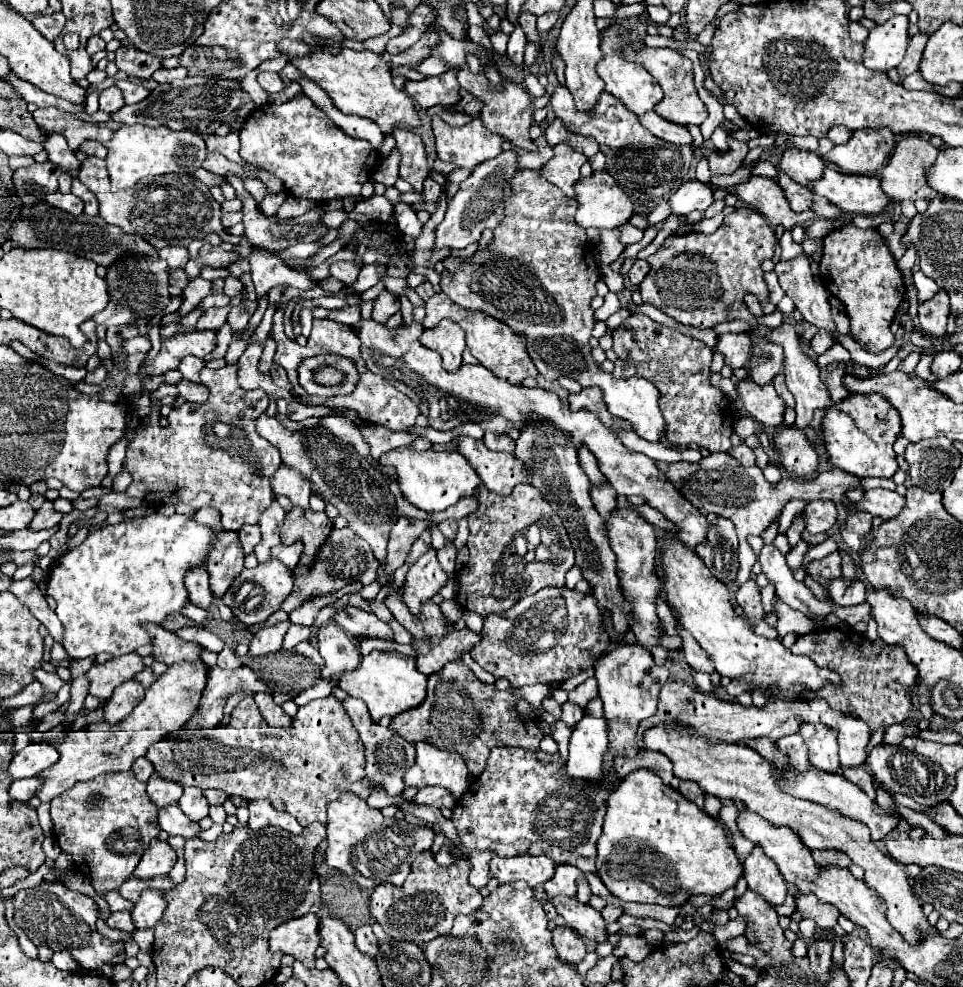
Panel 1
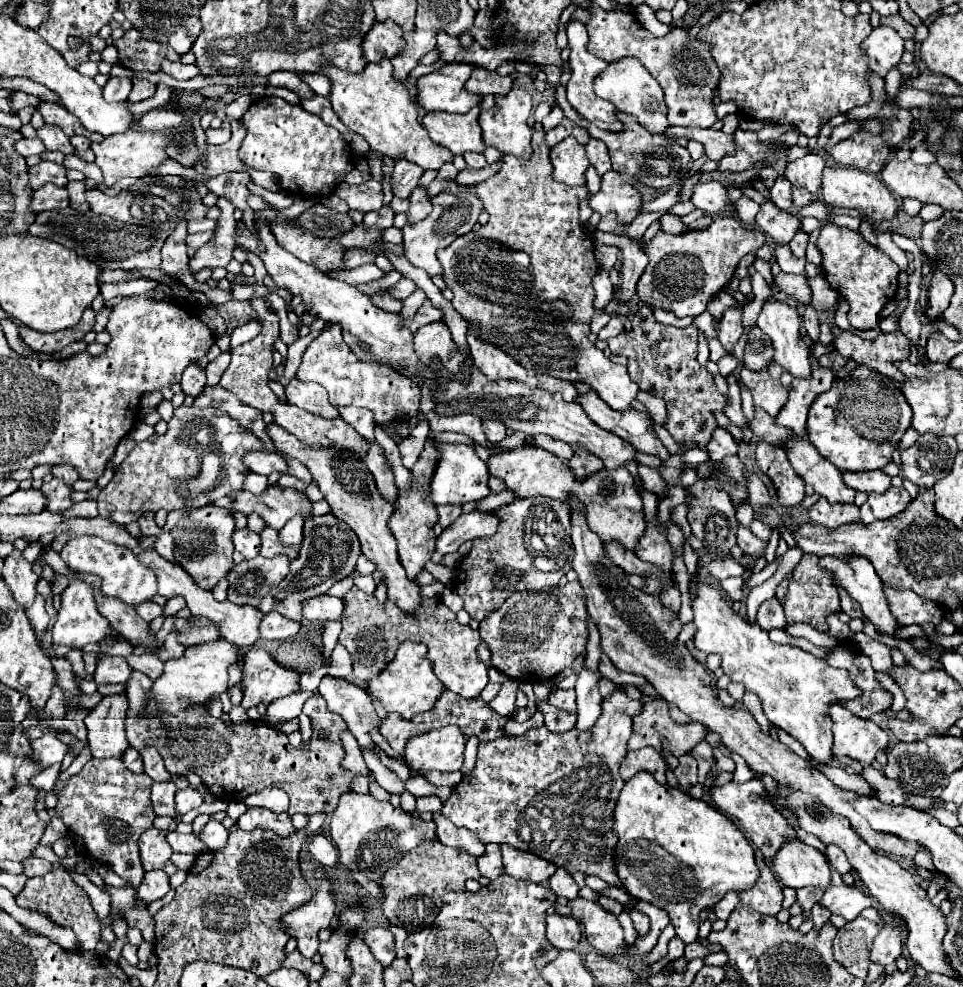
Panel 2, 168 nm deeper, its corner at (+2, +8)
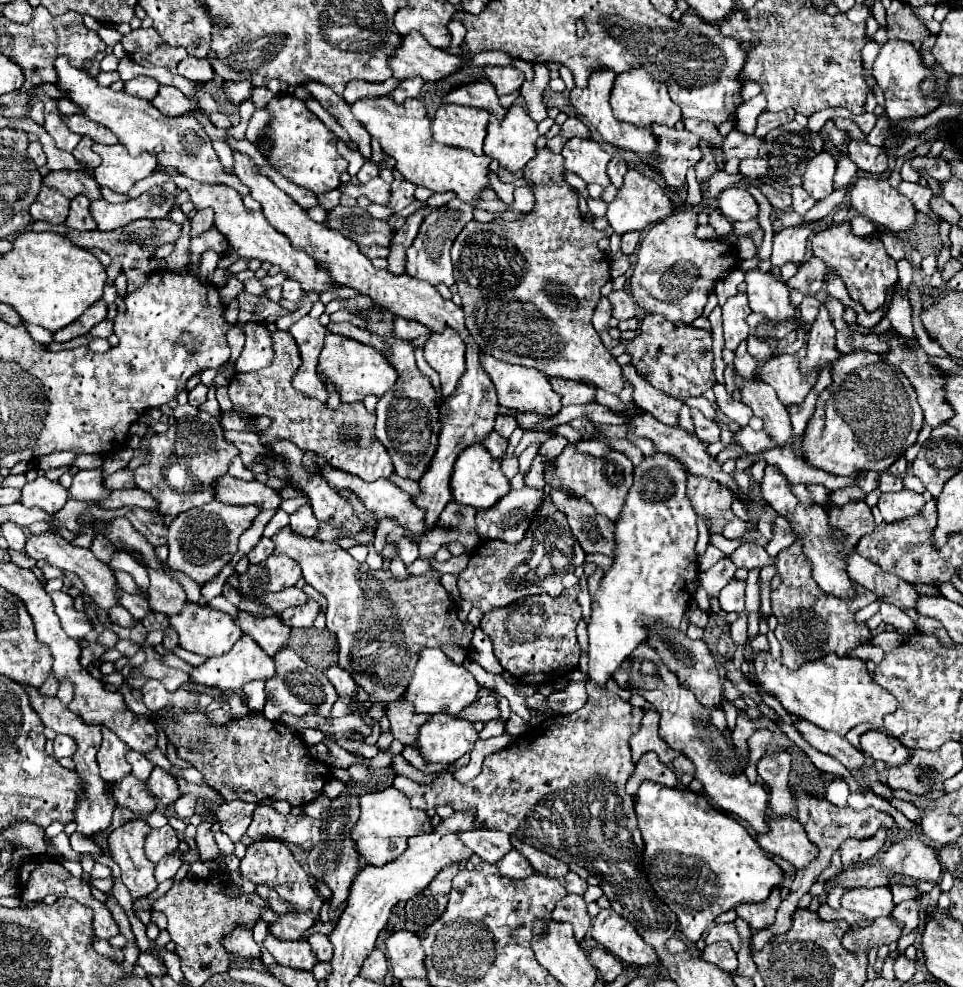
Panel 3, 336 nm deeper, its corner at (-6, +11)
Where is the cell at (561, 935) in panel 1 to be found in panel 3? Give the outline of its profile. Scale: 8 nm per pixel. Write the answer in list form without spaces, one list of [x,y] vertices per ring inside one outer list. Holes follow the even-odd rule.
[[[567,894],[563,900],[557,902],[557,906],[553,910],[553,920],[555,922],[569,922],[575,930],[577,940],[583,940],[591,928],[587,904],[585,904],[583,896],[577,896],[577,894]]]

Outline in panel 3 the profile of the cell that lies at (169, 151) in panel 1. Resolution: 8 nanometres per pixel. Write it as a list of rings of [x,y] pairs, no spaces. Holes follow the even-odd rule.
[[[93,144],[93,150],[101,156],[101,164],[93,170],[97,184],[119,194],[127,194],[137,180],[153,174],[157,166],[155,154],[139,154],[133,158],[121,144]]]

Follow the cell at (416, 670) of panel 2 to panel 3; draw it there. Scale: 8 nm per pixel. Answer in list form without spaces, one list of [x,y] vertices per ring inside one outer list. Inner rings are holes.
[[[425,648],[419,650],[419,660],[413,670],[413,678],[403,694],[401,700],[407,700],[413,704],[415,714],[439,714],[441,710],[457,716],[465,706],[477,700],[479,684],[475,682],[473,674],[465,666],[457,666],[437,648]]]

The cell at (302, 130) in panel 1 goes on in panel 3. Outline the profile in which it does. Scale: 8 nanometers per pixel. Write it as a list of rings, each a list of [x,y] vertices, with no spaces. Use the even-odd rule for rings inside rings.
[[[285,94],[275,96],[267,104],[267,112],[271,114],[269,130],[273,130],[273,162],[281,162],[281,174],[293,184],[307,188],[315,194],[323,194],[335,190],[339,186],[339,176],[347,170],[347,160],[337,152],[335,134],[305,106],[303,100]]]

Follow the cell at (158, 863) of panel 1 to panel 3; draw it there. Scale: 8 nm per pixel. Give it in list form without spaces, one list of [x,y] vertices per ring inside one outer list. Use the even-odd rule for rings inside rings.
[[[167,824],[163,828],[155,828],[147,834],[145,852],[151,862],[159,862],[165,854],[173,854],[173,850],[179,848],[177,832]]]

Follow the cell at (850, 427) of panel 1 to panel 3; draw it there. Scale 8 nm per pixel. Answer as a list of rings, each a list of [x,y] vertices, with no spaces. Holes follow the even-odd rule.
[[[855,350],[833,362],[833,384],[827,386],[817,398],[815,414],[811,416],[805,428],[803,450],[809,466],[821,468],[833,476],[851,476],[855,472],[869,470],[883,472],[899,456],[903,456],[911,444],[915,444],[921,426],[923,426],[921,406],[905,374],[901,374],[901,370],[897,370],[895,366],[885,364],[879,354]]]

